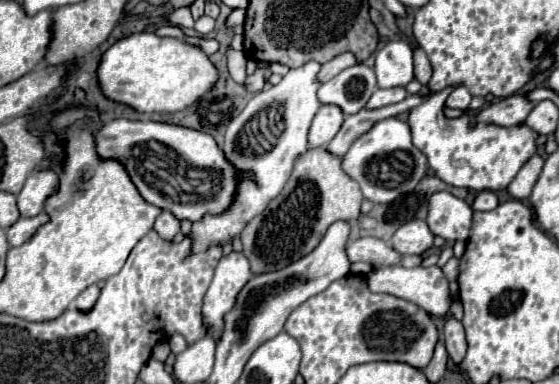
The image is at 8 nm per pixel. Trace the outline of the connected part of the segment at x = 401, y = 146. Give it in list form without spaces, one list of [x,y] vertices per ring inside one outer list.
[[[397,117],[377,121],[367,133],[357,137],[343,155],[343,171],[361,185],[363,197],[371,203],[391,203],[399,195],[415,189],[427,171],[425,155],[413,145],[409,125]]]

